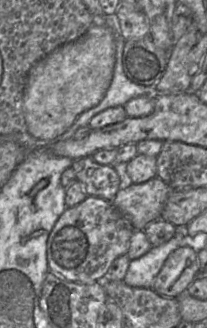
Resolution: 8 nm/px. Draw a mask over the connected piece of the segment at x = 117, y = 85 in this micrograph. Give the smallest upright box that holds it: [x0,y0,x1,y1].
[59,33,156,140]

